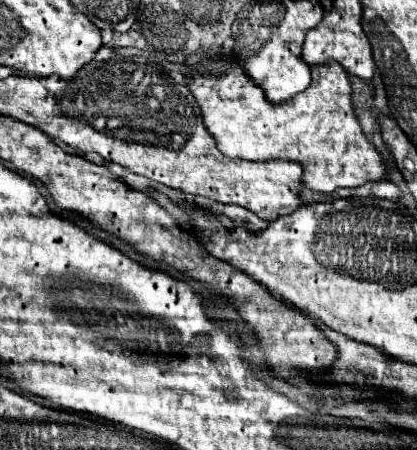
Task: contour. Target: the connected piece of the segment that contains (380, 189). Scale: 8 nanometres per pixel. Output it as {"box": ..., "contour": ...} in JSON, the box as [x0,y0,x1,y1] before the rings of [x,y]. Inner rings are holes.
{"box":[367,181,401,199],"contour":[[[389,181],[367,185],[367,189],[375,191],[375,197],[379,197],[379,199],[401,199],[401,189]]]}

